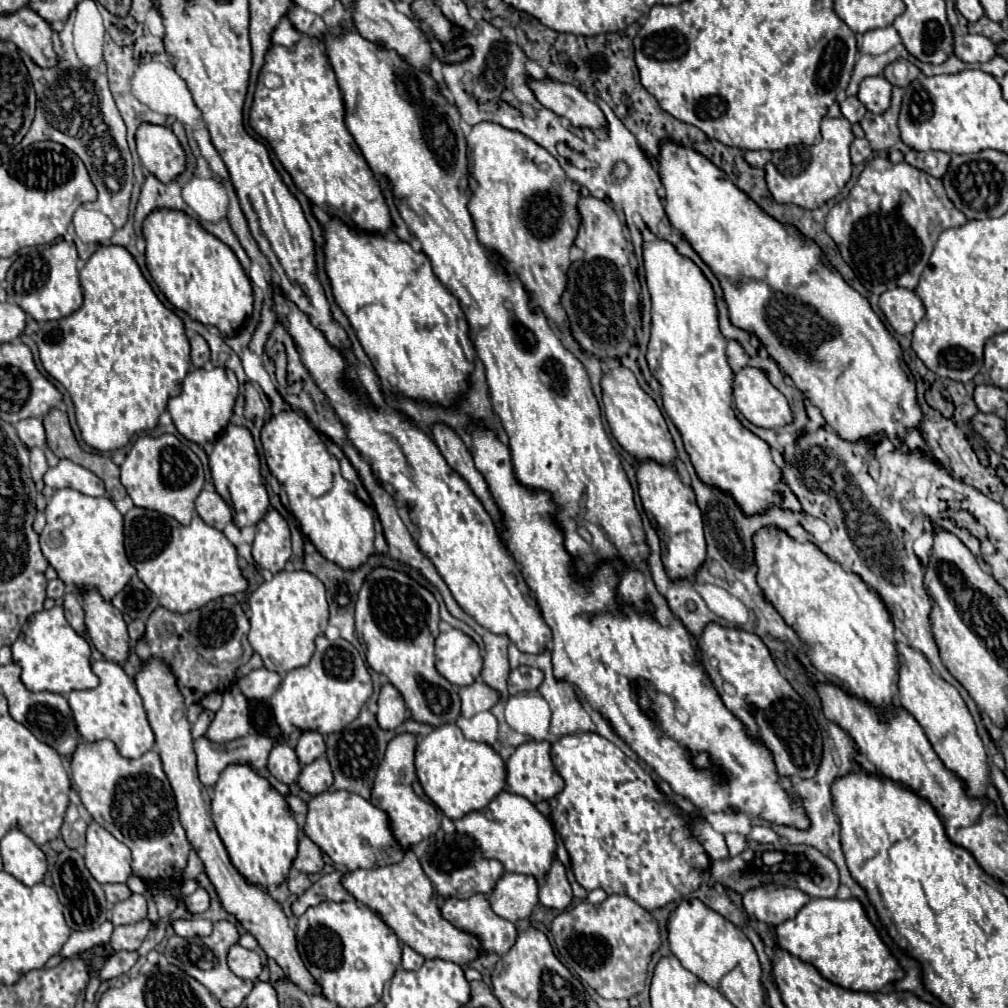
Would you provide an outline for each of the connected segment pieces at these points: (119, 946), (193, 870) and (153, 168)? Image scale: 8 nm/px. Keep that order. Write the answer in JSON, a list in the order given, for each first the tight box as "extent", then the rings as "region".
[{"extent":[110,919,150,951],"region":[[[144,919],[140,923],[134,923],[134,925],[114,927],[110,947],[114,951],[138,951],[142,941],[146,939],[148,931],[150,931],[150,921],[148,919]]]},{"extent":[182,851,202,881],"region":[[[190,851],[190,855],[188,855],[188,865],[186,865],[182,877],[184,877],[184,881],[188,881],[188,879],[194,879],[198,873],[202,873],[200,859],[198,859],[198,855],[196,855],[194,851]]]},{"extent":[136,123,186,183],"region":[[[144,123],[136,133],[136,145],[142,165],[162,183],[170,183],[186,171],[186,153],[172,129]]]}]

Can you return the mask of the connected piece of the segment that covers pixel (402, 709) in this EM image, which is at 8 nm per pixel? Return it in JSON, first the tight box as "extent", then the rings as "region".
{"extent":[376,683,406,731],"region":[[[390,683],[382,687],[380,697],[378,697],[378,713],[376,713],[378,725],[386,731],[396,729],[402,721],[406,721],[406,705],[396,687]]]}

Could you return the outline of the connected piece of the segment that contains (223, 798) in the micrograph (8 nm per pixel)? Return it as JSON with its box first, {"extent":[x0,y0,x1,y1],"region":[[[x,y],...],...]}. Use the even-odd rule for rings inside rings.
{"extent":[212,765,300,889],"region":[[[228,765],[212,795],[212,819],[238,873],[256,887],[268,889],[288,879],[298,855],[300,827],[284,797],[252,767]]]}

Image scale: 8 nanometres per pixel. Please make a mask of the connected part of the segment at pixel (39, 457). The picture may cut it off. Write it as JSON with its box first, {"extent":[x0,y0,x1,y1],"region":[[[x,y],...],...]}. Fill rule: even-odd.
{"extent":[30,447,48,481],"region":[[[38,447],[30,449],[30,471],[32,471],[32,479],[34,481],[42,481],[44,473],[48,471],[48,463],[46,463],[44,451],[38,449]]]}

